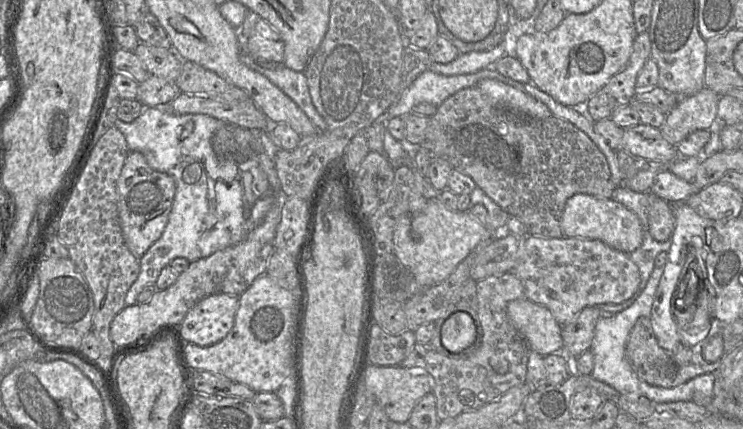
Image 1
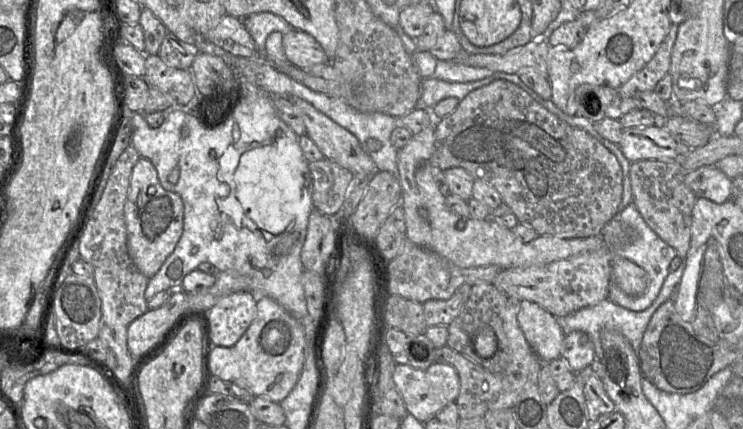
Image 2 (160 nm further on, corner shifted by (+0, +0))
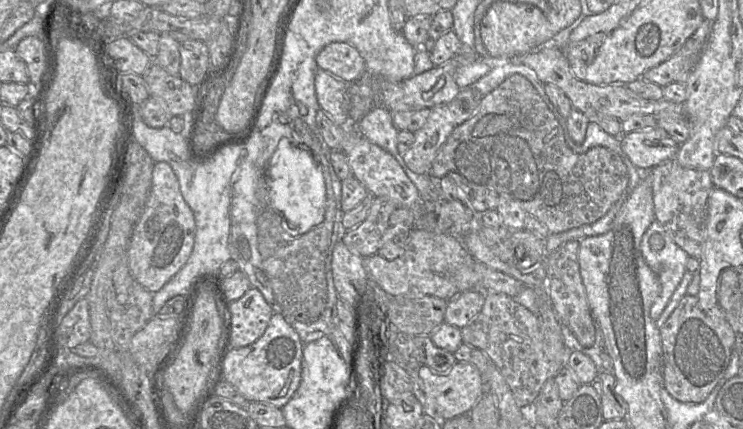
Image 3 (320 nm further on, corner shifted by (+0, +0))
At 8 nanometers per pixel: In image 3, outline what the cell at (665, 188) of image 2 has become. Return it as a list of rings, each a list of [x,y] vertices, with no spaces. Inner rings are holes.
[[[670,159],[643,172],[651,177],[655,220],[690,257],[700,259],[705,241],[708,200],[714,187],[709,171],[682,167],[675,159]]]

